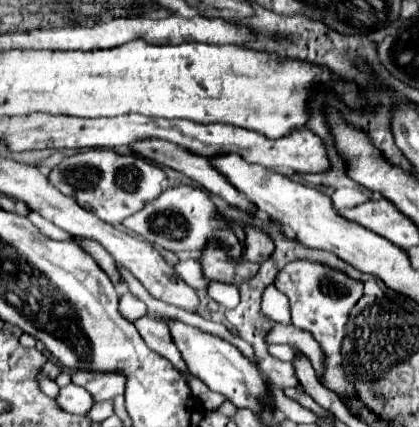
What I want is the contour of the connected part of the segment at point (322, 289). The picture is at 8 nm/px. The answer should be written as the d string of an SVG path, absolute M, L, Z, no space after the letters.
M293 261L289 265L285 265L277 279L275 279L275 287L289 297L289 309L291 309L291 323L297 329L309 331L313 333L313 337L319 341L319 345L323 347L325 355L327 355L327 369L323 375L323 385L333 389L339 397L347 395L351 401L351 411L363 411L363 403L359 401L355 387L347 381L345 371L341 367L341 341L345 337L345 323L349 317L349 311L353 309L353 305L361 299L363 295L363 283L349 279L345 273L325 267L321 263L313 263L313 261Z

